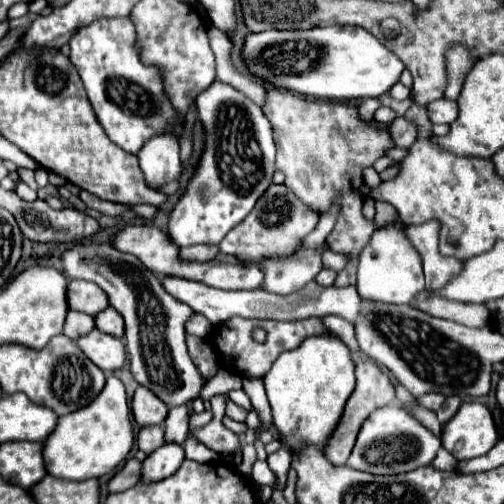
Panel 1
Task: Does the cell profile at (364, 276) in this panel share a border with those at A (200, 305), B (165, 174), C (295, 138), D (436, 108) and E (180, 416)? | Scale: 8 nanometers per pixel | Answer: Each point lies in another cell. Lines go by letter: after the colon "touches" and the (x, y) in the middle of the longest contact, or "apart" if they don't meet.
A: touches (358, 292)
B: apart
C: touches (367, 244)
D: apart
E: apart

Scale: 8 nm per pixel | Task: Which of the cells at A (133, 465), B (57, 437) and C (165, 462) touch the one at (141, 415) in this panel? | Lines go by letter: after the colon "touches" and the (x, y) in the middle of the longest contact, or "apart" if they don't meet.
A: apart
B: touches (131, 416)
C: apart

